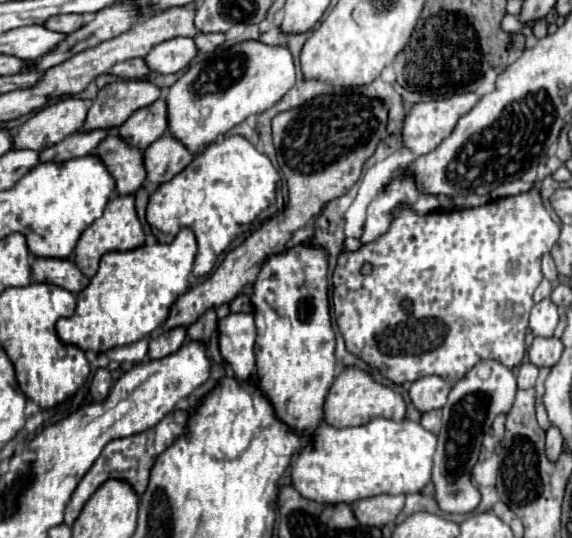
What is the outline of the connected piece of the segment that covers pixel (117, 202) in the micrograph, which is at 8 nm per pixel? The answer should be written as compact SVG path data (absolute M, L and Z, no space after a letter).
M114 195L108 205L106 211L100 219L96 219L84 233L82 239L78 239L78 247L74 249L74 263L78 263L78 267L82 267L82 273L92 279L98 271L98 263L100 257L108 251L130 251L134 247L144 245L144 229L142 223L136 215L136 207L134 207L134 195Z

